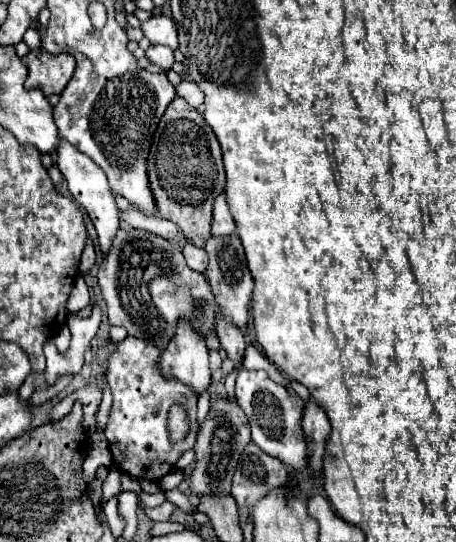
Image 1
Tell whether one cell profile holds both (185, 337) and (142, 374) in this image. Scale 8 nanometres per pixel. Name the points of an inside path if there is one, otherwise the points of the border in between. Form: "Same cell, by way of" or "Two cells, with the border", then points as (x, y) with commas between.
Two cells, with the border (162, 350), (155, 366), (156, 370), (160, 372), (160, 376), (163, 376), (164, 380), (177, 380), (198, 398)

